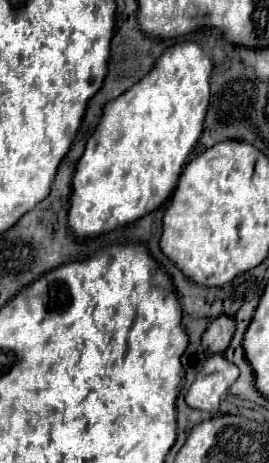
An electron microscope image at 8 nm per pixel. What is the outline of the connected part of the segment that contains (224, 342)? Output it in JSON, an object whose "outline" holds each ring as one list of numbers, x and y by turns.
{"outline":[[218,315,210,321,202,335,202,347,208,353,224,353,236,331,236,321,230,315]]}

